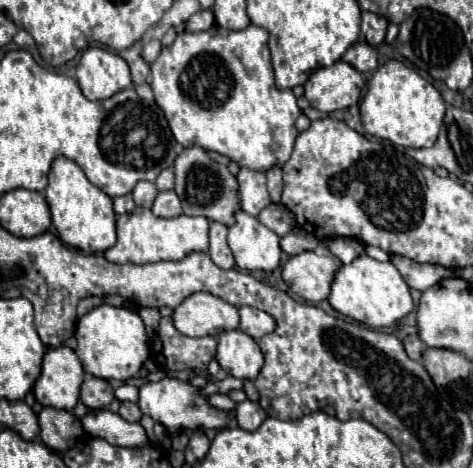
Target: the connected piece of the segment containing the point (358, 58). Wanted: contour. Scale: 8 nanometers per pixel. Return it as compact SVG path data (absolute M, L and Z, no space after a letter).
M357 42L353 44L343 56L341 56L343 62L351 64L357 72L361 74L369 74L377 68L377 52L373 46L369 46L367 42Z

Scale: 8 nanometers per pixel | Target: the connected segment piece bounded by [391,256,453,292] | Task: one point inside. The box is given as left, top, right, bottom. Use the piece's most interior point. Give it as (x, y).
(419, 276)

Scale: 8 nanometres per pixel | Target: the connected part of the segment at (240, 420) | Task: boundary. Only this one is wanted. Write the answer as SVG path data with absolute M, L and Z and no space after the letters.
M245 400L241 404L237 404L235 408L235 416L237 416L237 424L249 432L257 430L261 426L261 422L267 418L265 410L261 408L259 402L251 402L251 400Z

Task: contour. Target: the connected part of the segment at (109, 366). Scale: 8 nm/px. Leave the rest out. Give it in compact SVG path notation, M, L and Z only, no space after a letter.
M111 304L93 308L89 314L79 318L75 338L77 356L85 372L97 378L127 380L131 376L137 376L143 362L149 358L149 338L145 332L145 324L141 316L129 308L117 308Z

